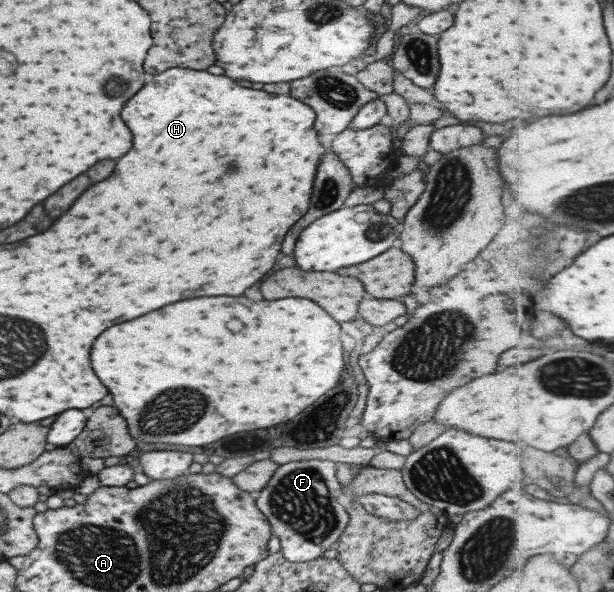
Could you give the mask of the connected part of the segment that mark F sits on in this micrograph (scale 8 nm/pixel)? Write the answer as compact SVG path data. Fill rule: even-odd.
M300 460L280 465L259 490L256 508L279 540L279 553L291 563L306 562L334 547L348 524L345 509L336 501L341 493L335 476L336 464L330 460Z

